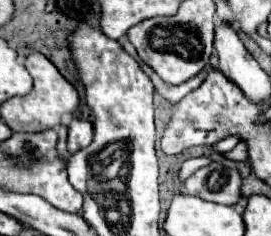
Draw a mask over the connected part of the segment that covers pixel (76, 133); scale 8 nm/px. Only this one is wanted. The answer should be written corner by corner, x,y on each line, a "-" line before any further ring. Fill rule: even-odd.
73,119
69,123
69,135
67,135
67,149
69,153
77,153
83,147
87,147
93,139
93,125
89,121
81,121
81,119

